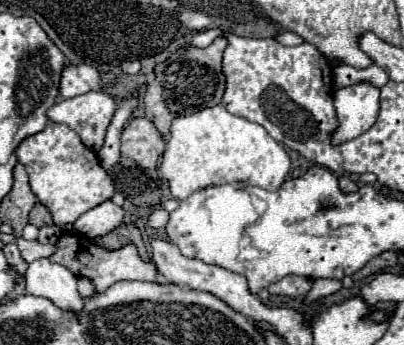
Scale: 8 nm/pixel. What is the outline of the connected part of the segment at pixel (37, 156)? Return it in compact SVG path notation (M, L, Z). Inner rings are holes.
M48 123L46 129L26 137L16 149L18 163L26 167L30 189L38 201L50 211L54 225L72 225L82 213L100 205L114 195L114 185L108 173L100 167L98 155L82 145L78 133L62 123Z

